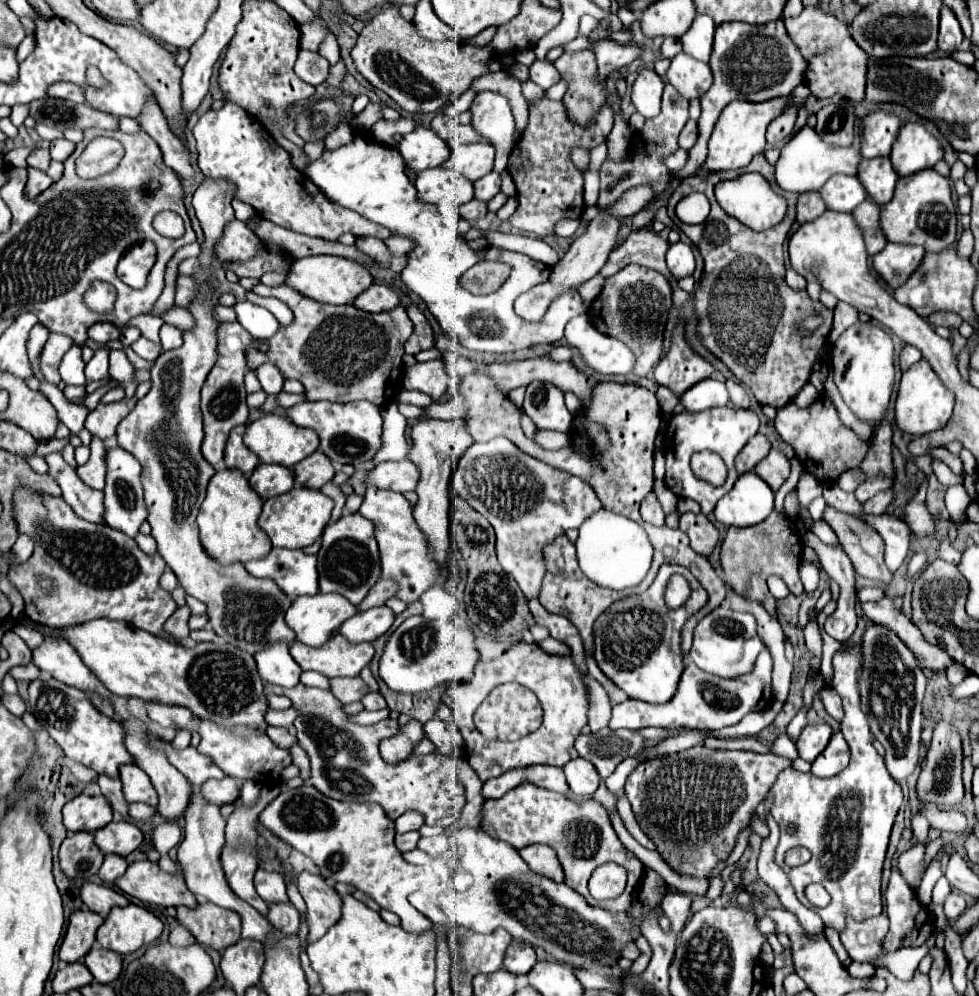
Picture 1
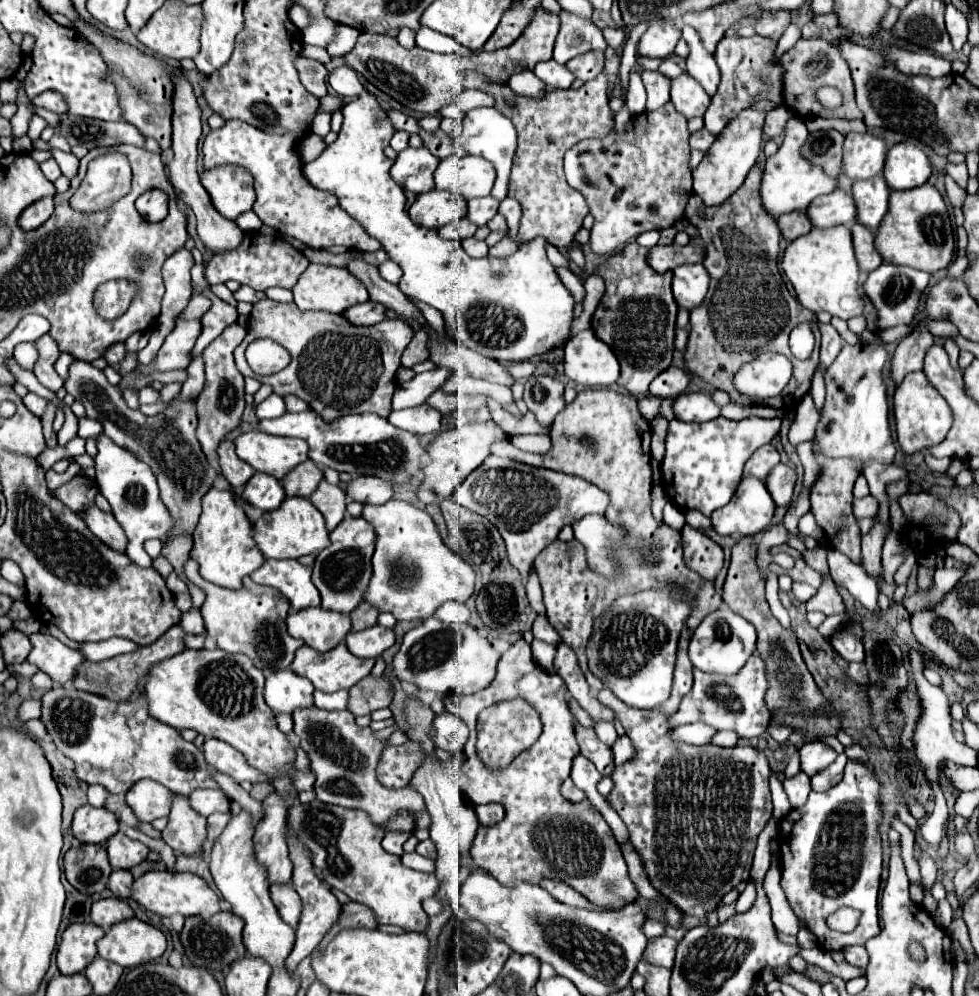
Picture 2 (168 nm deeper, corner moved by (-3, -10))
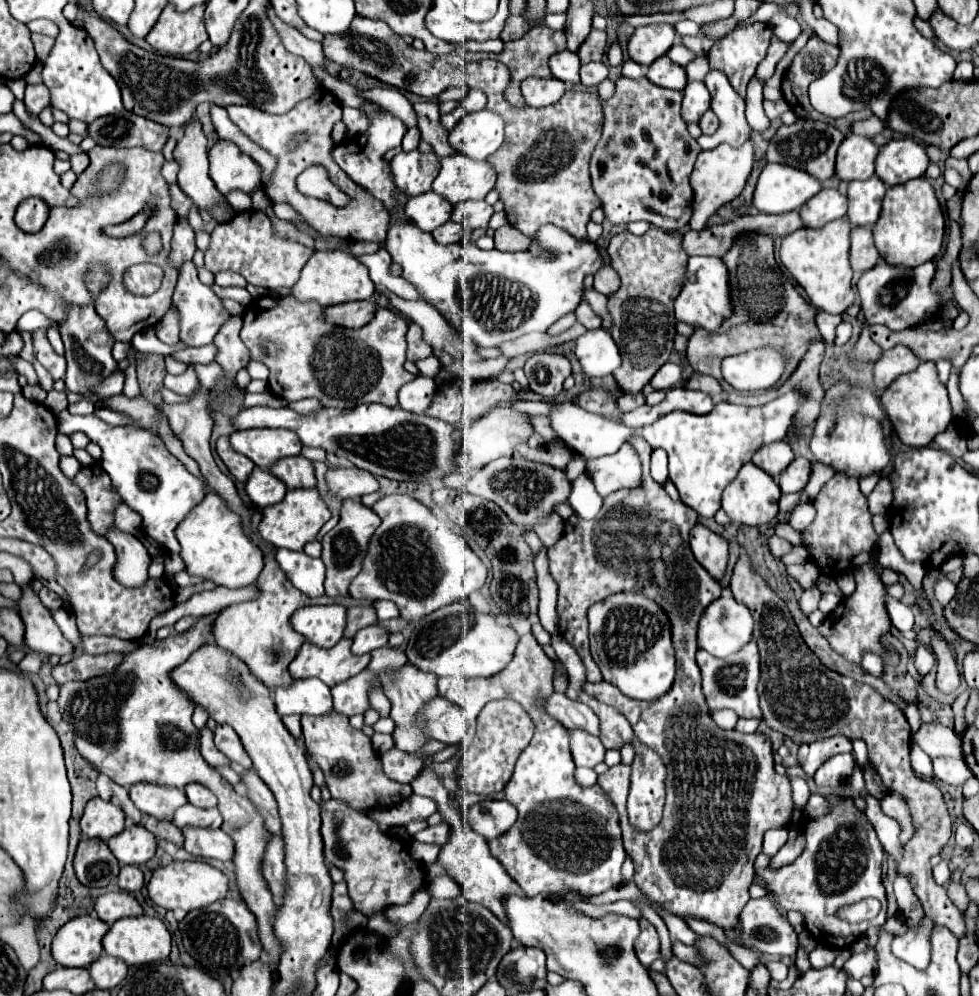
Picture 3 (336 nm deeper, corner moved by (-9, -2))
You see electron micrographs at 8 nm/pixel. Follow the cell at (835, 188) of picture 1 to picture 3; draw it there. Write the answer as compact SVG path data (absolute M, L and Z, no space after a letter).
M835 188L821 190L807 204L799 208L799 216L807 228L821 228L831 220L843 218L847 212L847 198Z

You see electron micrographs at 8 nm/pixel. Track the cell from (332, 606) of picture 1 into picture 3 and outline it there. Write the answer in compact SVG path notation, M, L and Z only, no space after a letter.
M341 604L305 606L293 614L291 626L295 632L303 634L307 642L319 648L331 648L343 638L345 612L347 610Z

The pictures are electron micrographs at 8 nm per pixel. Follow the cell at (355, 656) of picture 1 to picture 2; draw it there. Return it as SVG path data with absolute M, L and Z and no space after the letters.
M339 644L337 648L329 652L317 652L309 646L301 646L295 652L295 660L291 662L291 668L313 682L313 686L321 692L335 692L339 688L351 688L359 680L371 674L375 660L367 658L361 660L345 648L345 644Z

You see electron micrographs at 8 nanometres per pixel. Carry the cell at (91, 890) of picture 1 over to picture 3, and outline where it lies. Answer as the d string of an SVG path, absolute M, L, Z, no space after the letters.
M107 892L95 900L95 912L103 922L113 926L119 918L143 914L143 908L129 892Z

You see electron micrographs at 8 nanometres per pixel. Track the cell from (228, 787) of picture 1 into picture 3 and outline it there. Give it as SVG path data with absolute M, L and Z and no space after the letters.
M199 784L185 786L185 794L189 798L189 804L193 804L197 808L213 808L217 804L215 794L211 794L211 790L207 790L205 786L199 786Z

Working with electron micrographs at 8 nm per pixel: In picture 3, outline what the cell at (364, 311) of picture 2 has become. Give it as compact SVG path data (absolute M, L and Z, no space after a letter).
M361 300L361 302L347 302L325 308L323 320L343 328L361 328L373 318L373 314L375 314L375 302Z

